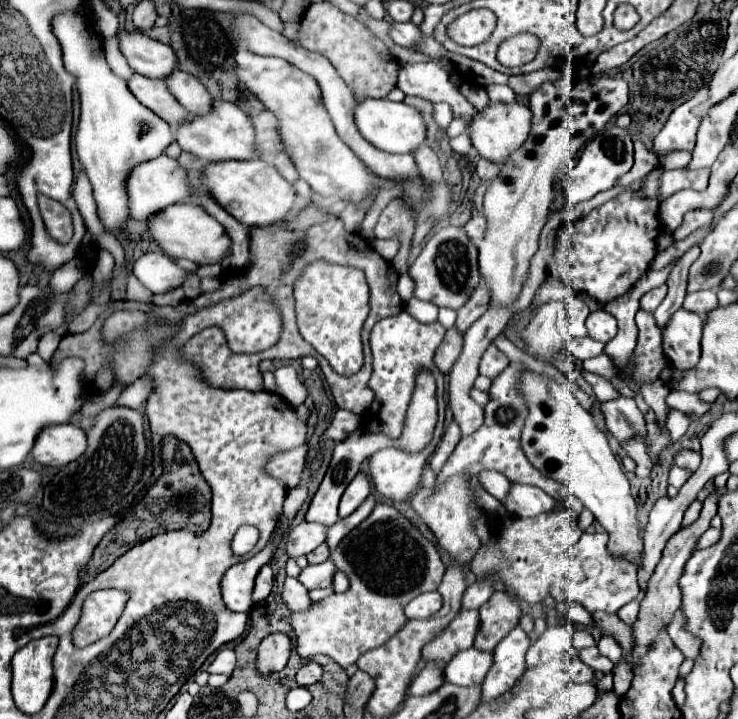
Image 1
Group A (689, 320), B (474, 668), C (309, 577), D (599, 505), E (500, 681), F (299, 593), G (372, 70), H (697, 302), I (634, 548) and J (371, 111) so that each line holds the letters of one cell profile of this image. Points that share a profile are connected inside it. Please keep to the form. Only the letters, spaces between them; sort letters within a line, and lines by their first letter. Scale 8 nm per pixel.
A
B
C
D I
E
F
G
H
J

